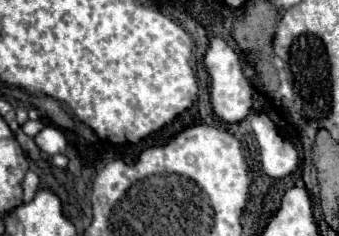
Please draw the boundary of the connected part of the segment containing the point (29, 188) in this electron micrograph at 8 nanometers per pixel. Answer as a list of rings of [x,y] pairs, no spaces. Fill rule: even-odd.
[[[28,170],[22,183],[24,202],[30,202],[34,198],[38,190],[39,183],[40,178],[38,174],[32,170]]]

